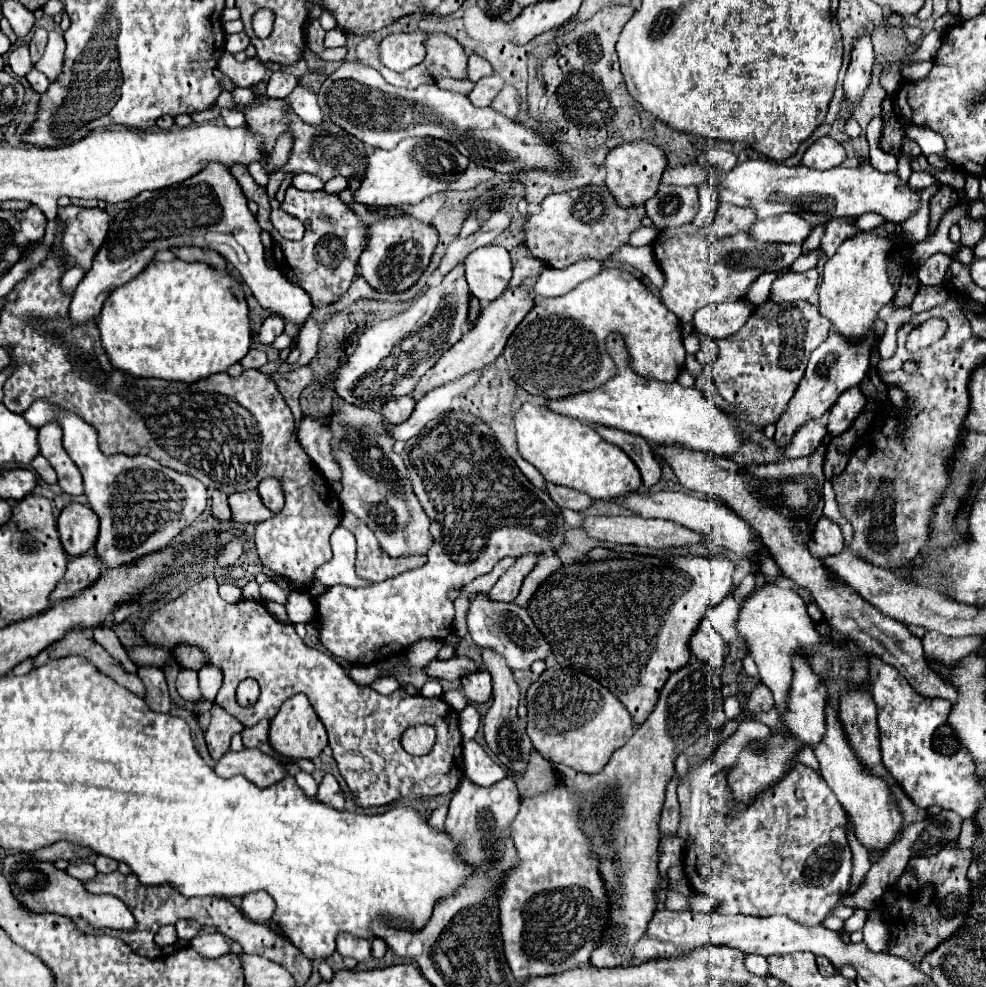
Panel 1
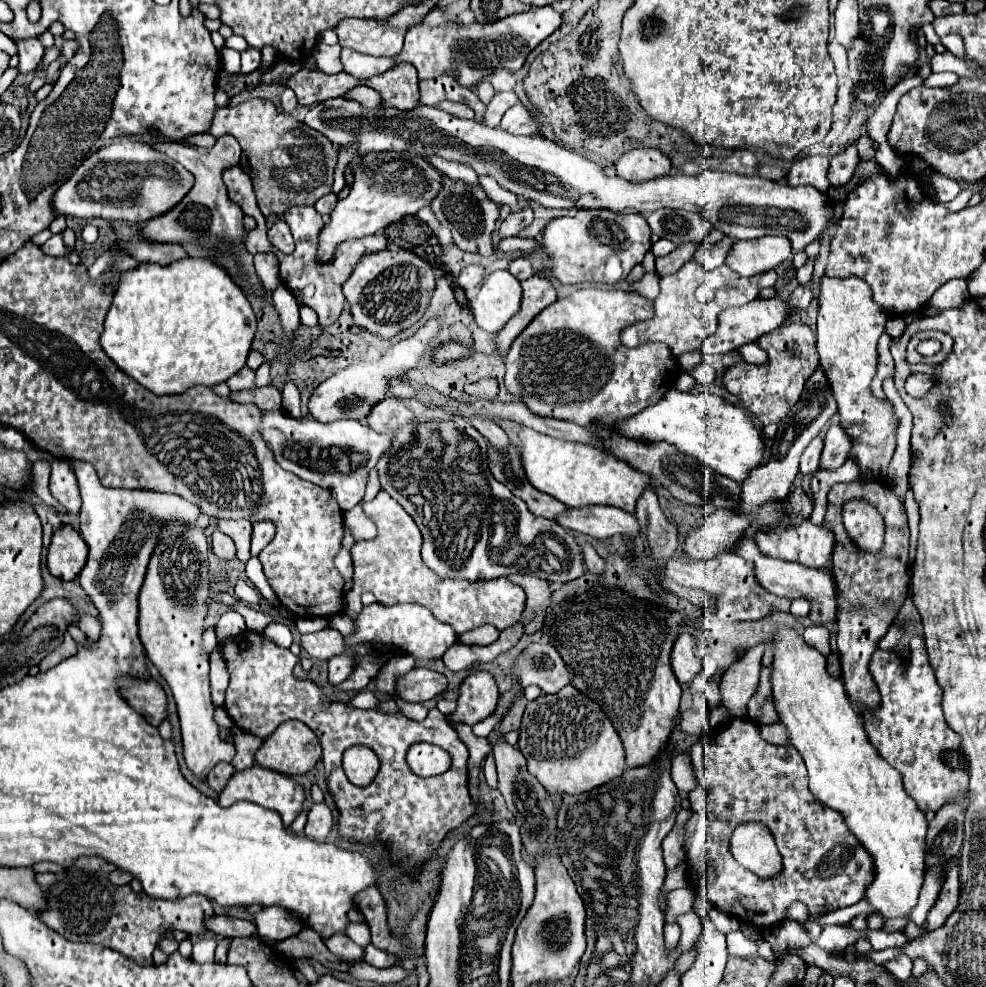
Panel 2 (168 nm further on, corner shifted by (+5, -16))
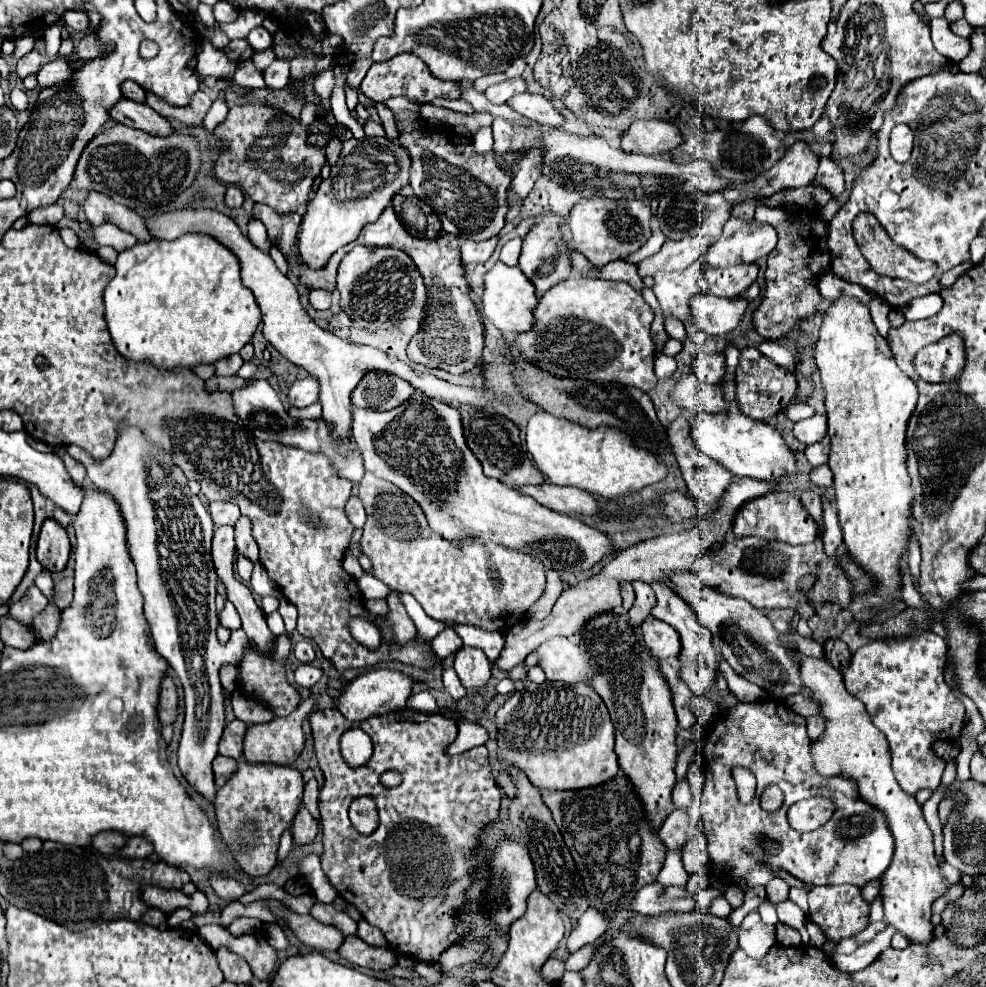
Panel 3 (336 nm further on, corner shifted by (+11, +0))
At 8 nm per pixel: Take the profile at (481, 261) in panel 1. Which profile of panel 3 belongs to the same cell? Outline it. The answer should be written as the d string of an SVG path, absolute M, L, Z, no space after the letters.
M496 262L484 274L484 290L482 290L482 306L484 316L502 332L526 332L532 326L532 308L536 306L538 298L534 296L532 282L522 274L518 266L506 266L504 262Z

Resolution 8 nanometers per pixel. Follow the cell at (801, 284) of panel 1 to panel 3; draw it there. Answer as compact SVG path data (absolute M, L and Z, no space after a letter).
M694 296L692 314L694 322L708 336L724 336L732 332L744 318L750 300L738 298L720 298L720 296Z

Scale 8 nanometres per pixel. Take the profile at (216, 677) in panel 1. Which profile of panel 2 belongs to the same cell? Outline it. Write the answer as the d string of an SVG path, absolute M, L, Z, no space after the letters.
M218 648L210 654L210 682L212 682L212 700L216 706L224 704L224 692L228 684L228 672L226 672L226 662L222 660Z

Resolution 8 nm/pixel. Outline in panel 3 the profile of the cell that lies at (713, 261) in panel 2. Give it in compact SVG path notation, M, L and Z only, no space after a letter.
M684 236L682 240L666 240L662 250L638 264L640 276L652 276L660 270L684 270L692 262L700 260L708 246L712 244L712 238L708 236Z

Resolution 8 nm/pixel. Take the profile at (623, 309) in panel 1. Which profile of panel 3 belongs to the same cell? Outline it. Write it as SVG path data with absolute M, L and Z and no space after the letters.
M568 278L552 286L538 300L532 314L534 326L512 340L512 356L520 356L524 362L560 378L618 382L642 392L656 386L656 344L650 334L654 312L628 282Z

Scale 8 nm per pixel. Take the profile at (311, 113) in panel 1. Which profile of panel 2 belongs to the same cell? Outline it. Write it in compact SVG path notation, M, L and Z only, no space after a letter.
M286 88L286 90L282 92L282 96L280 96L280 104L282 104L282 110L284 110L286 114L290 114L290 112L298 106L296 94L294 94L290 88Z

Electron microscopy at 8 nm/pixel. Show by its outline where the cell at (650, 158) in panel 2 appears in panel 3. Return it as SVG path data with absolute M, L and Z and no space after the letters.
M636 120L624 134L620 148L626 154L662 154L682 142L680 132L662 120Z

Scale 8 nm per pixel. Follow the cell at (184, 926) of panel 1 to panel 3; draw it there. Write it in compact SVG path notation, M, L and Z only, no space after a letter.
M150 908L150 910L144 914L144 924L148 924L148 926L158 926L158 924L166 922L166 918L168 918L166 912L162 912L162 910L158 910L158 908Z

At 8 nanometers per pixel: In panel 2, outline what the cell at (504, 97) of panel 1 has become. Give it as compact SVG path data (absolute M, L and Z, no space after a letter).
M516 104L514 108L510 108L504 114L504 118L500 122L500 128L510 132L510 134L534 136L538 132L538 122L534 120L534 116L522 104Z

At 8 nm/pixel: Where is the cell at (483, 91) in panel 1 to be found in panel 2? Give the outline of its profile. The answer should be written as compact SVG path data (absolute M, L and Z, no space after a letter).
M498 92L492 102L486 106L486 114L484 114L484 124L486 126L498 126L502 116L506 114L508 108L512 108L514 104L518 104L518 96L516 92Z

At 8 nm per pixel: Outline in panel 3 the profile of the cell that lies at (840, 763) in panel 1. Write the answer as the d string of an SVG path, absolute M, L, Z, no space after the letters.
M798 656L798 662L802 688L810 692L810 700L818 704L818 714L824 718L824 732L810 744L810 756L816 772L826 778L842 776L846 780L856 782L860 800L884 814L888 830L894 838L892 864L880 876L884 920L914 944L930 942L930 906L936 898L946 894L950 884L944 882L936 868L932 832L922 816L922 806L896 782L888 740L884 732L880 732L872 724L872 718L868 716L864 704L856 696L846 692L842 674L832 668L824 658Z

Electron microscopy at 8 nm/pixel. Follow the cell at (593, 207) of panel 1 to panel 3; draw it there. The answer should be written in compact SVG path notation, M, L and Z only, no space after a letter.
M582 198L576 202L562 224L562 236L568 246L582 252L594 266L604 266L614 260L624 260L628 254L642 248L648 240L650 206L640 200L608 200L608 198Z

